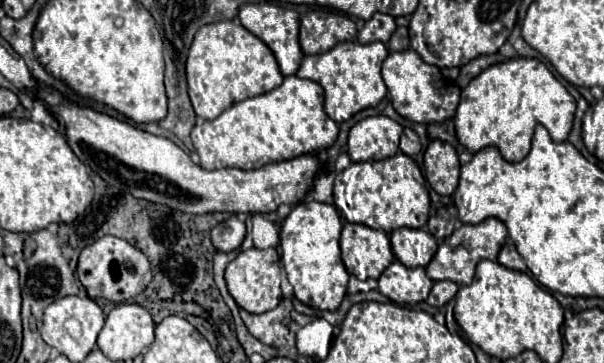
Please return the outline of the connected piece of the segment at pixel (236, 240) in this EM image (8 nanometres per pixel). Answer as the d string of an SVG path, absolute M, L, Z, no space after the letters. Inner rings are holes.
M227 218L211 230L211 242L221 252L231 252L241 246L245 238L245 222L239 218Z

